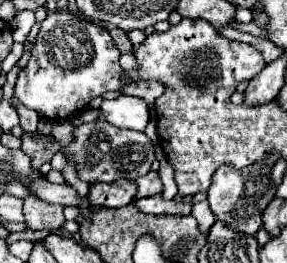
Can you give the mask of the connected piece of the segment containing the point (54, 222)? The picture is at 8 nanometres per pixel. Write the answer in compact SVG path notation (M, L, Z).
M27 197L25 199L23 215L25 215L25 225L29 229L57 231L65 223L63 207L39 201L39 197Z

